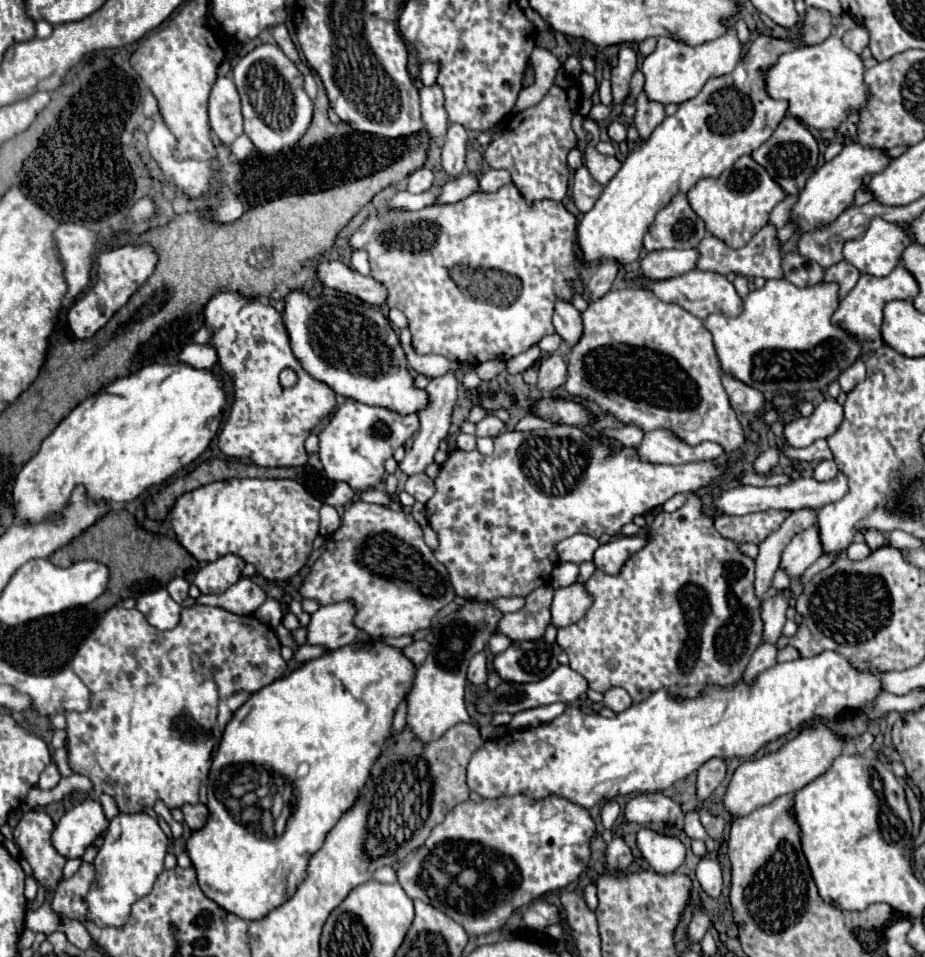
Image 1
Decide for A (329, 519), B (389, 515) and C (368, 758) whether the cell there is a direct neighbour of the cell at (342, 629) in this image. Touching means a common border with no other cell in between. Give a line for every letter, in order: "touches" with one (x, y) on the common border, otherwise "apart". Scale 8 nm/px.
A: apart
B: touches (355, 612)
C: touches (343, 645)

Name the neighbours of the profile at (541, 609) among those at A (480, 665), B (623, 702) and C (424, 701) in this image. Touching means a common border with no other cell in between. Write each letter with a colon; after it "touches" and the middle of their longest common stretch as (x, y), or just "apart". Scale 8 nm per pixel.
A: apart
B: apart
C: touches (499, 622)

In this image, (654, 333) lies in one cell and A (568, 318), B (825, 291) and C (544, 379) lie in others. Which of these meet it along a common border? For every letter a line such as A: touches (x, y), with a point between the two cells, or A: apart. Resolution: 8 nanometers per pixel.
A: touches (580, 333)
B: touches (713, 343)
C: touches (567, 372)

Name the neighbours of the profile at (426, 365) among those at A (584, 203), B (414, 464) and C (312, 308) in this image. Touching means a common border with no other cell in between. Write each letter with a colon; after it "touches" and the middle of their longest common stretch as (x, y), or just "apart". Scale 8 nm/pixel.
A: apart
B: touches (445, 372)
C: touches (404, 354)

